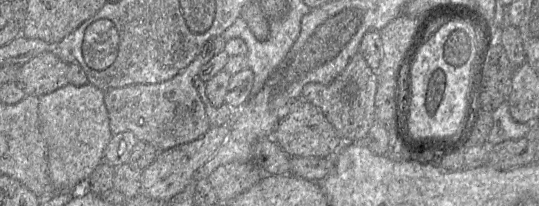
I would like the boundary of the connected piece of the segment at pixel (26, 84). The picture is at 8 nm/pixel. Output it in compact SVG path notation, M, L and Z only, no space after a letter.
M46 52L19 66L16 83L23 89L26 96L41 97L68 85L68 69L69 64L61 60L54 52Z

